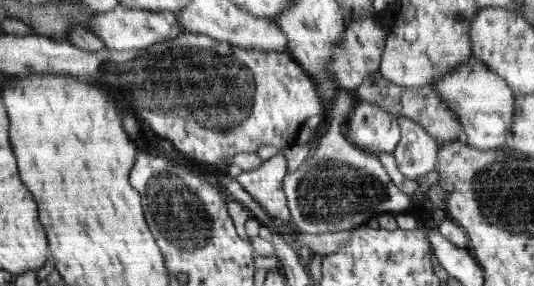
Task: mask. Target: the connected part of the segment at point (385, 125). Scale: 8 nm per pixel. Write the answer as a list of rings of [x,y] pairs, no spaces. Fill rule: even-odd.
[[[362,103],[352,108],[352,113],[345,123],[351,143],[368,154],[392,154],[400,142],[400,133],[392,133],[399,121],[380,107]],[[356,131],[364,133],[356,133]]]

